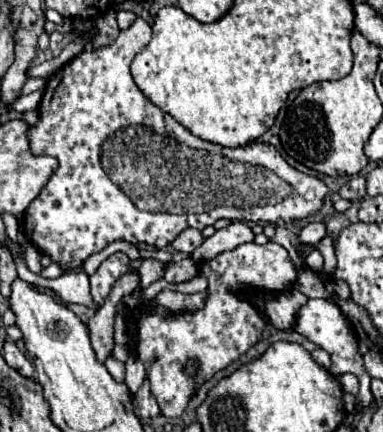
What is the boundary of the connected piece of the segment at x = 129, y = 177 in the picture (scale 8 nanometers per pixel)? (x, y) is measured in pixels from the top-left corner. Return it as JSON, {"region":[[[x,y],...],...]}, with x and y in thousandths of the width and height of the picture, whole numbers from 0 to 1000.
{"region":[[[358,39],[290,104],[211,118],[123,183],[102,238],[102,280],[70,303],[81,354],[128,359],[154,373],[154,387],[60,493],[60,539],[76,563],[112,590],[128,590],[170,632],[206,623],[227,595],[258,586],[295,558],[332,558],[342,567],[384,563],[426,576],[452,563],[473,535],[493,525],[525,535],[567,507],[749,516],[817,498],[854,451],[843,419],[755,387],[713,336],[671,326],[614,345],[561,336],[509,317],[446,266],[394,243],[337,169],[337,146],[389,95],[394,63]]]}

